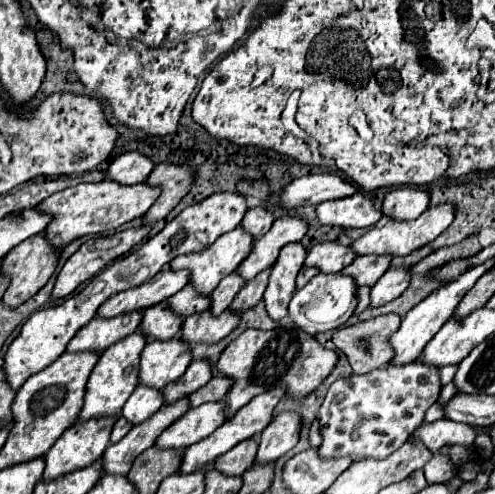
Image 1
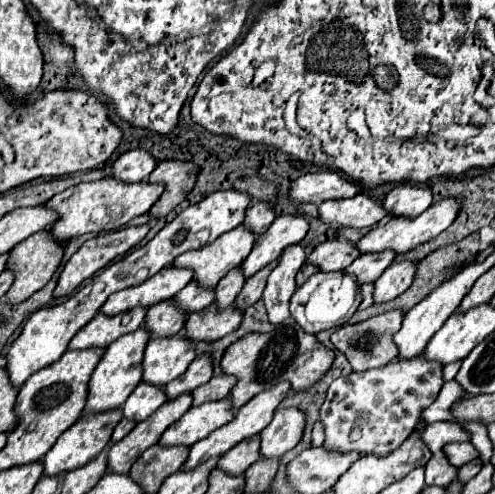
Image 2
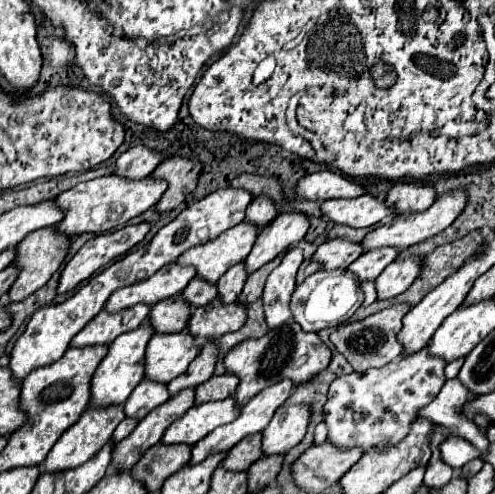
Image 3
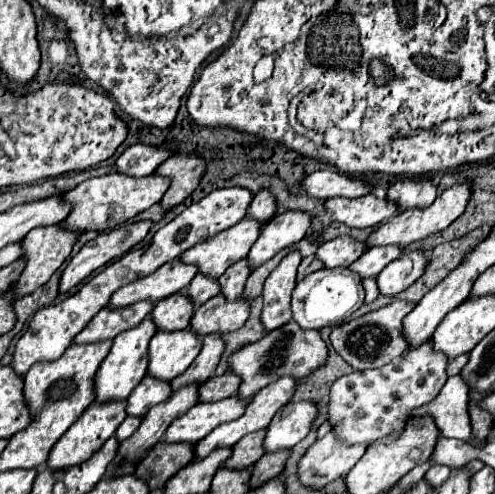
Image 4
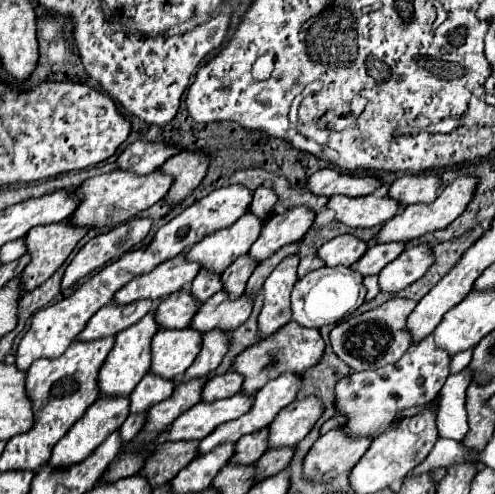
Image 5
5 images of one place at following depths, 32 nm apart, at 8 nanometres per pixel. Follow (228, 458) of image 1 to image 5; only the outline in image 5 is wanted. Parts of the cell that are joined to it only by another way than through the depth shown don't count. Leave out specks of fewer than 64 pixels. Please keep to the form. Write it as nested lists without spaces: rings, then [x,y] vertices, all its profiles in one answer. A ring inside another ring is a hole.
[[[268,426],[258,432],[242,436],[236,442],[236,452],[234,452],[230,464],[244,464],[244,466],[254,464],[266,450],[268,450]]]

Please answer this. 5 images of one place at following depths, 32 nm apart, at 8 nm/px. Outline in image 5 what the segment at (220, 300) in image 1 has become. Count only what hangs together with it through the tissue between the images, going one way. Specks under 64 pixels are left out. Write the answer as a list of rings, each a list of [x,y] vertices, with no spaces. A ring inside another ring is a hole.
[[[244,254],[244,256],[238,256],[224,272],[222,272],[222,284],[224,284],[224,290],[230,292],[230,296],[238,298],[244,294],[246,290],[246,282],[250,278],[250,274],[254,272],[258,264],[250,258],[250,254]]]

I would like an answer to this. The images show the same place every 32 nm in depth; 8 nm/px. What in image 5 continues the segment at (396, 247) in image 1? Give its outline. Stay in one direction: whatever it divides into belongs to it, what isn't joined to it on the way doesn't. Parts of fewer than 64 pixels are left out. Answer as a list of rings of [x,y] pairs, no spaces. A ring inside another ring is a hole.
[[[466,174],[466,176],[456,178],[454,182],[450,182],[450,184],[442,190],[442,194],[440,194],[434,202],[430,202],[430,204],[412,204],[412,206],[402,208],[392,220],[388,220],[388,222],[384,224],[384,228],[378,232],[378,236],[376,236],[370,244],[374,244],[374,242],[392,242],[392,240],[396,240],[396,242],[400,242],[400,240],[410,242],[410,240],[414,240],[414,238],[420,238],[420,236],[426,234],[426,232],[442,230],[444,226],[448,226],[454,218],[458,218],[458,216],[466,210],[468,202],[474,198],[476,186],[478,186],[478,178],[472,176],[472,174]]]

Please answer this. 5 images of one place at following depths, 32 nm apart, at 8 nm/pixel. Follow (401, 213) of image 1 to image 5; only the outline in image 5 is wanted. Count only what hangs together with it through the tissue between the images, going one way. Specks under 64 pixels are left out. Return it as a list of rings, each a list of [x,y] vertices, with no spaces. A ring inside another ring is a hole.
[[[404,174],[396,178],[390,186],[390,198],[398,200],[402,206],[418,204],[418,202],[434,202],[440,190],[440,176],[438,174]]]

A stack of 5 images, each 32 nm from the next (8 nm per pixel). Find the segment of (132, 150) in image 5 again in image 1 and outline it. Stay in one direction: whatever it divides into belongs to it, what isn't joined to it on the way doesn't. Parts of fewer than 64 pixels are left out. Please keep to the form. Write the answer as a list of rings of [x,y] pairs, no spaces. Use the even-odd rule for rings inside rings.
[[[126,152],[126,154],[120,154],[116,160],[110,162],[110,168],[108,168],[108,176],[110,180],[116,180],[118,184],[140,184],[148,178],[148,174],[152,172],[154,168],[154,162],[142,154],[142,152]]]

